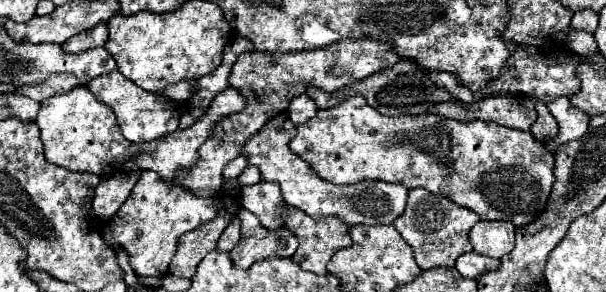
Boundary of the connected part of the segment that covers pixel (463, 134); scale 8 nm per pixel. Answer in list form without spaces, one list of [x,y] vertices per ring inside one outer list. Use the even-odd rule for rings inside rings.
[[[351,96],[339,106],[327,110],[317,110],[311,120],[297,124],[297,134],[289,142],[289,148],[303,160],[307,160],[307,164],[331,184],[385,180],[405,184],[407,188],[421,186],[433,194],[447,196],[455,204],[477,212],[481,220],[511,220],[515,228],[523,228],[529,222],[537,220],[537,216],[545,210],[551,186],[555,182],[555,156],[545,148],[543,142],[535,140],[531,132],[513,130],[481,120],[461,122],[441,118],[437,114],[399,118],[381,116],[361,96]]]

